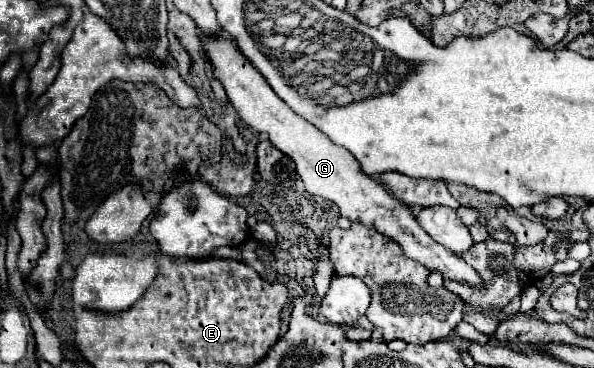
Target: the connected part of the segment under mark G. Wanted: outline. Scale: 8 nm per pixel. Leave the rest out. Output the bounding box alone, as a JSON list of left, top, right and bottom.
[202,37,480,285]

